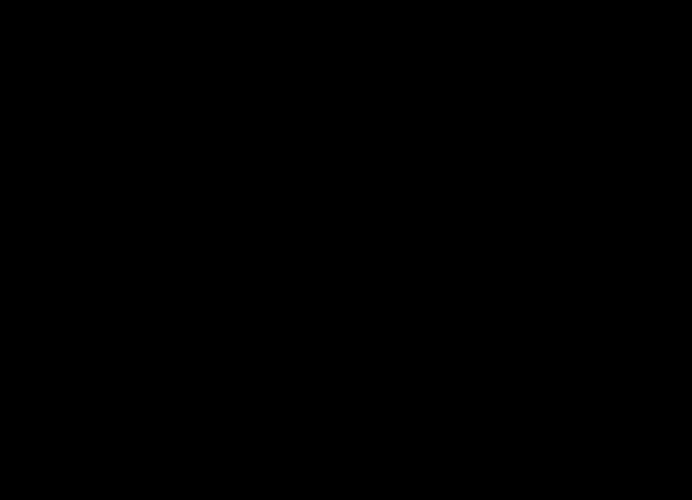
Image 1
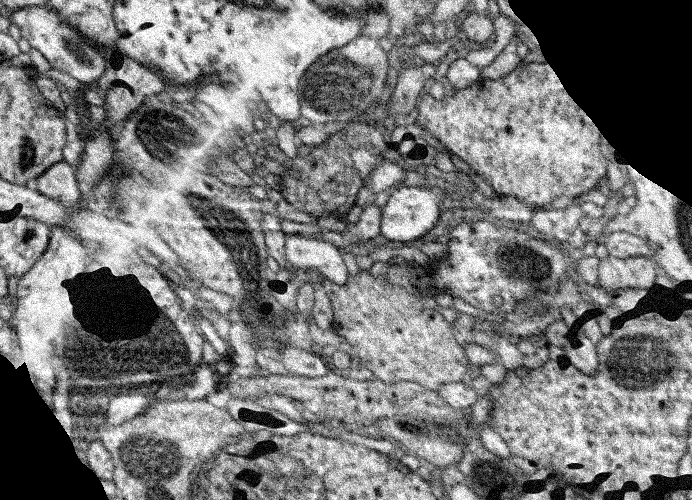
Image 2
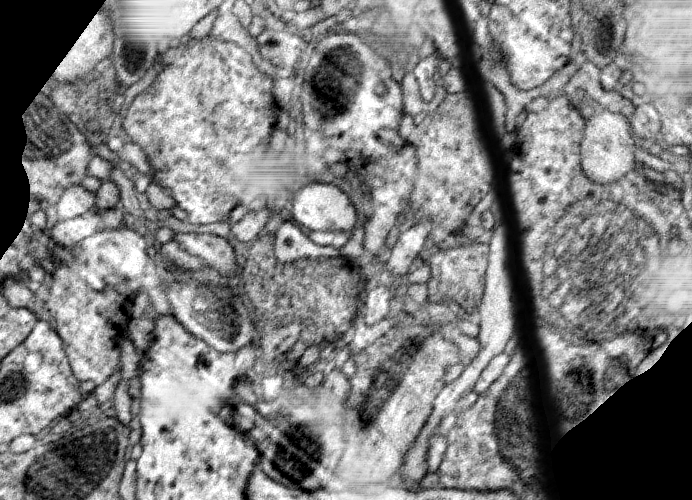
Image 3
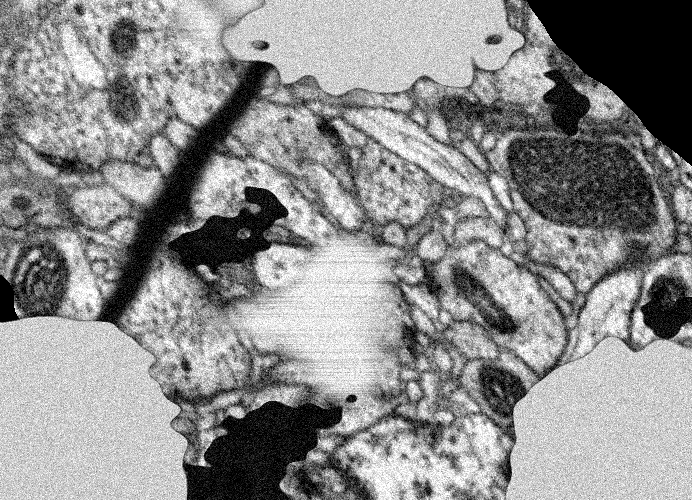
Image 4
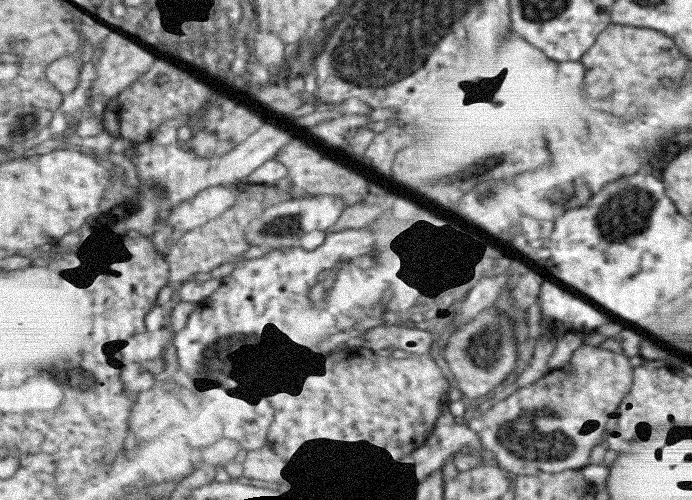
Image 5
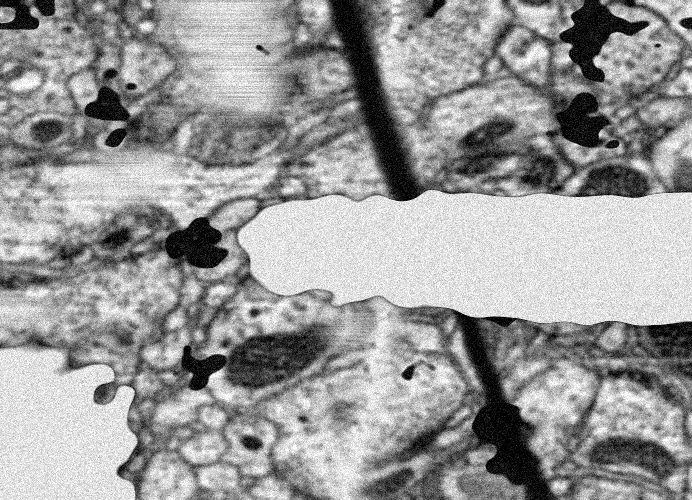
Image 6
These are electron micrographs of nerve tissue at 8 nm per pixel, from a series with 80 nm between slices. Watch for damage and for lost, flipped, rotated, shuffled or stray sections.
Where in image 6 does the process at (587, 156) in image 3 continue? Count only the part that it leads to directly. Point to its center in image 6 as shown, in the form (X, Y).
(144, 66)

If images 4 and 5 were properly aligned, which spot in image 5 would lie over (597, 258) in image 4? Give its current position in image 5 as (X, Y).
(469, 51)

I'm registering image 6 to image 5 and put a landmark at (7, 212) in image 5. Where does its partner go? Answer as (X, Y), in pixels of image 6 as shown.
(21, 226)

